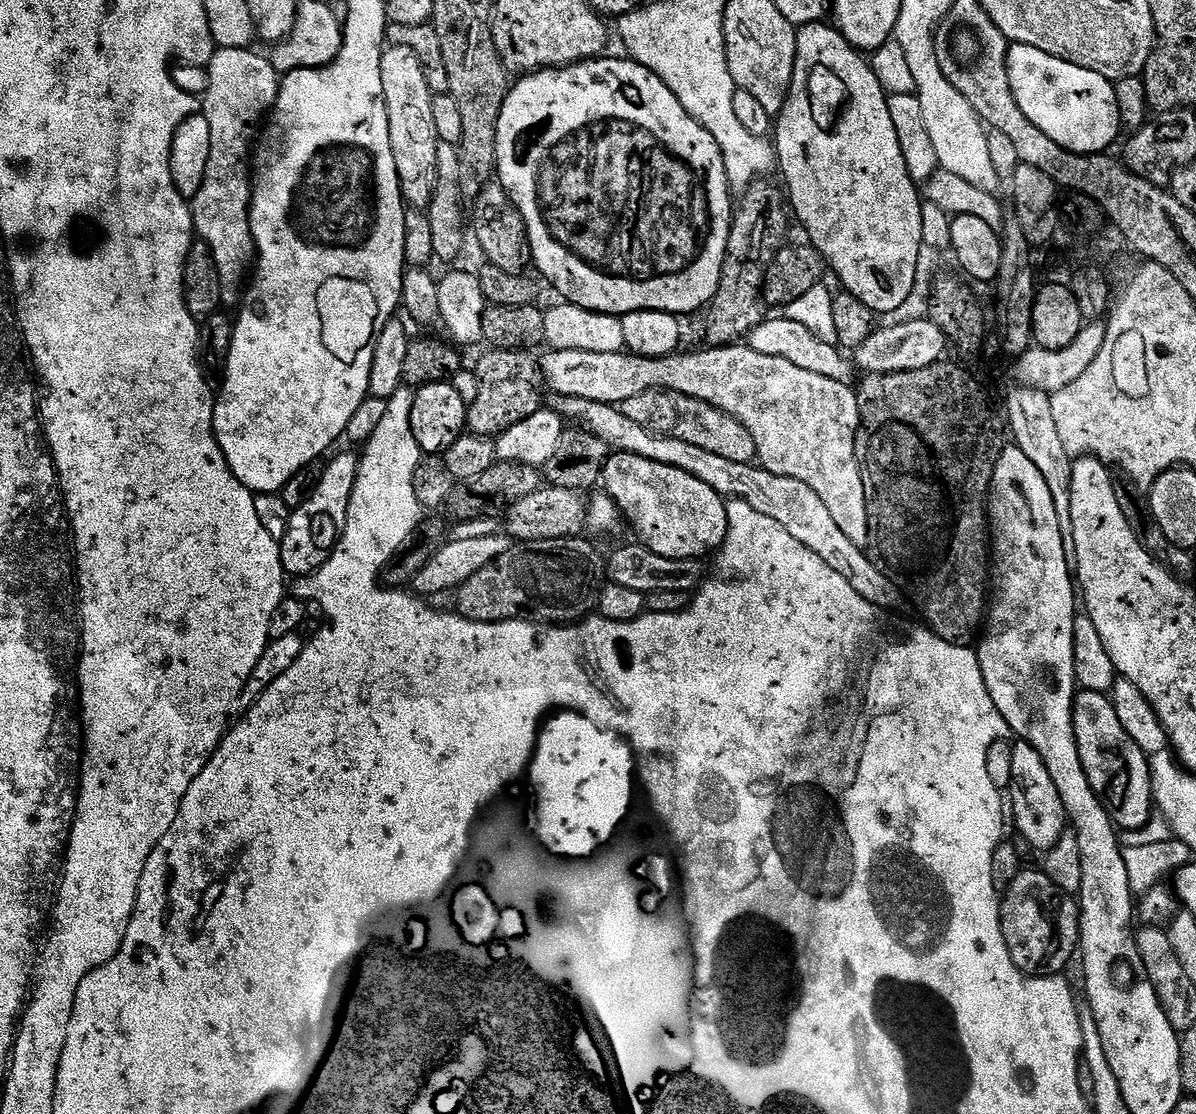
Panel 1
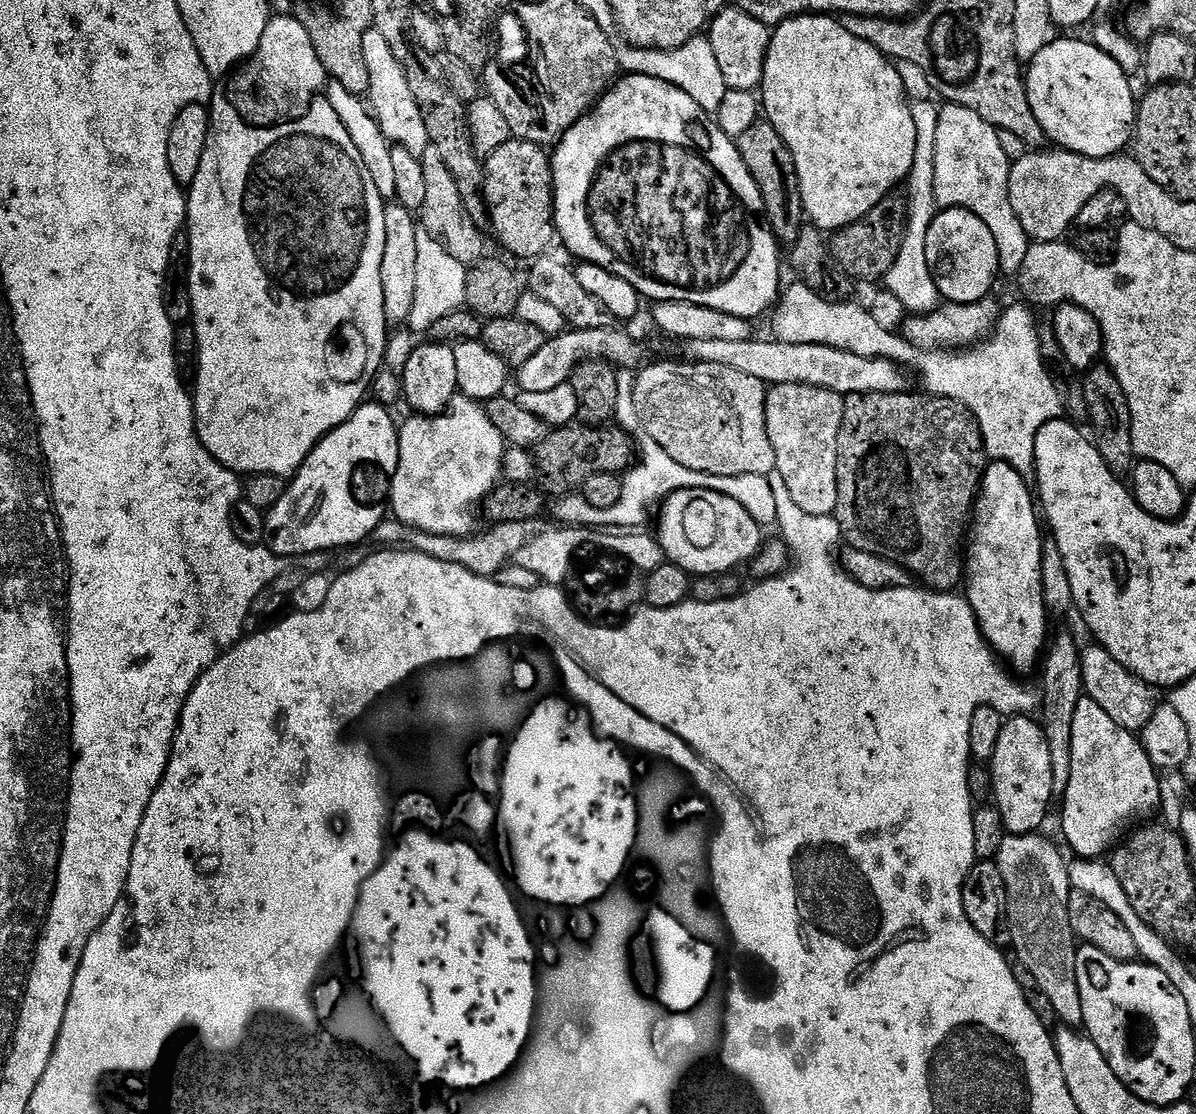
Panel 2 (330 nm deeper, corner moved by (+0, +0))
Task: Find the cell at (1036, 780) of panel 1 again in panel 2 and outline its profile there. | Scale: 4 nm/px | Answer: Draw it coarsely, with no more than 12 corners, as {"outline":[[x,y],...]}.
{"outline":[[1028,714],[1007,721],[990,761],[994,807],[1013,836],[1041,831],[1050,746]]}

